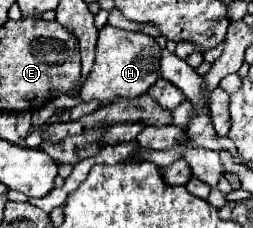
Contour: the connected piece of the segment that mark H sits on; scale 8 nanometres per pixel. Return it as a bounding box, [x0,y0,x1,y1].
[81,25,161,103]

